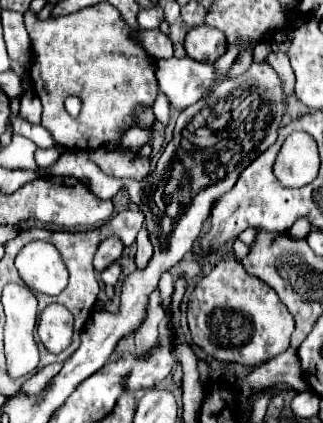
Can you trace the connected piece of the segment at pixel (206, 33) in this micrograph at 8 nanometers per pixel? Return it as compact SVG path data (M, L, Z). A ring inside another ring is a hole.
M200 25L186 33L184 51L188 57L196 61L214 63L218 57L226 53L226 37L222 31L210 25Z

